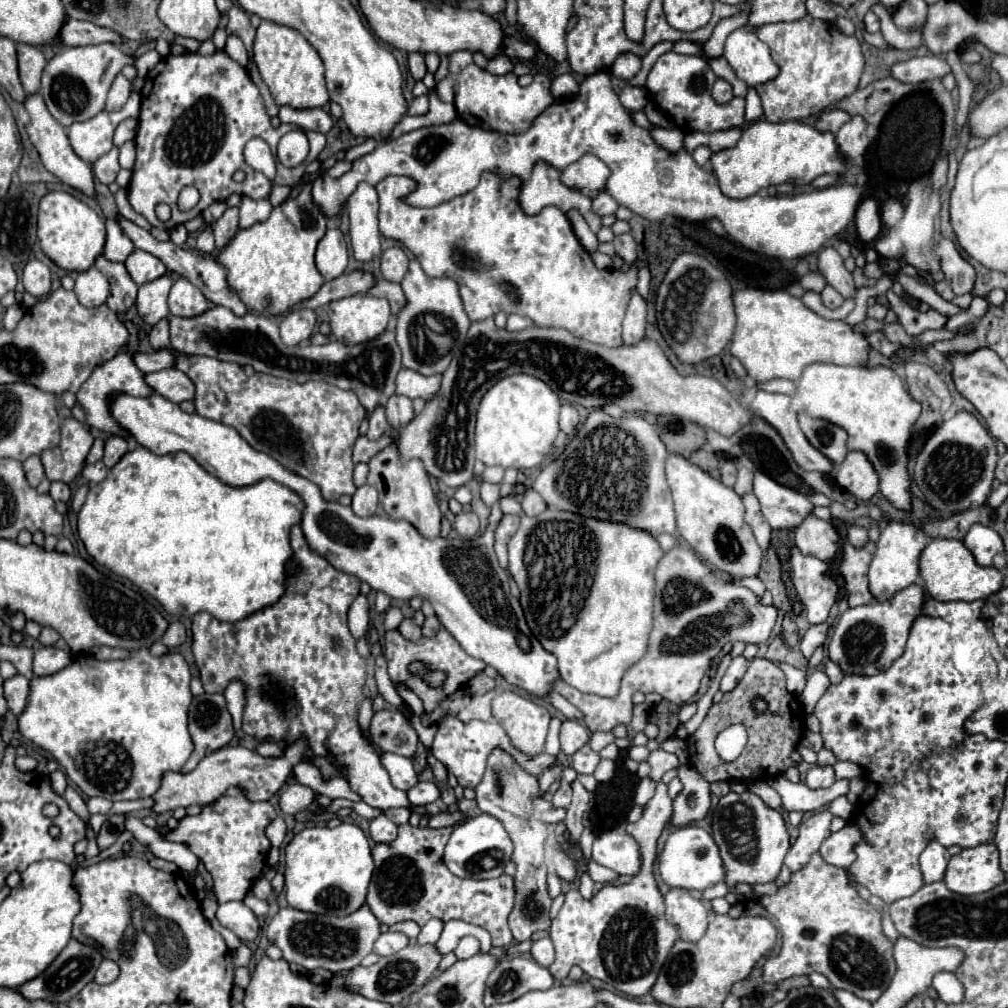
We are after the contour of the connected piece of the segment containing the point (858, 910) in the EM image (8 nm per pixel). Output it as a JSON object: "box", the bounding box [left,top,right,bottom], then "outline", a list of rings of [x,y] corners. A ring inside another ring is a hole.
{"box":[759,853,895,1003],"outline":[[[815,853],[807,867],[791,873],[789,883],[775,895],[763,895],[759,903],[777,919],[783,935],[781,953],[763,967],[767,983],[819,971],[835,989],[847,989],[871,1003],[889,987],[895,975],[893,943],[881,931],[881,911],[857,893],[845,869],[823,863]]]}

